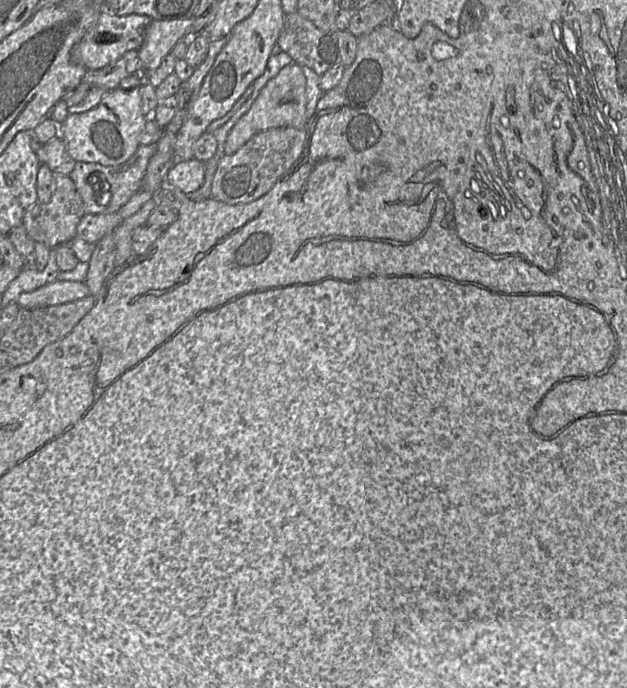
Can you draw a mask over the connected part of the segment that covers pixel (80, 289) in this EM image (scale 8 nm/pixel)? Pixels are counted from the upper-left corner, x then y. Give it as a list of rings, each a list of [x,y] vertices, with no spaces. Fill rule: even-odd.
[[[55,280],[31,292],[20,294],[17,304],[20,308],[31,309],[60,305],[89,295],[84,282]]]

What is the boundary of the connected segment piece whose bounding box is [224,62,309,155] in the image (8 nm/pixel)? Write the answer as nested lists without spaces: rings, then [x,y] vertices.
[[[292,62],[266,83],[251,108],[232,127],[225,142],[225,155],[235,153],[251,137],[262,131],[281,127],[305,129],[309,120],[306,117],[306,105],[306,77],[302,67]]]

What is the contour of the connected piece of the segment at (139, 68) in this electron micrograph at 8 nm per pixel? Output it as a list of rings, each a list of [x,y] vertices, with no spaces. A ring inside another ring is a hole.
[[[137,50],[125,52],[116,61],[96,70],[87,70],[82,78],[90,87],[104,90],[130,89],[148,83],[150,71],[145,68]]]

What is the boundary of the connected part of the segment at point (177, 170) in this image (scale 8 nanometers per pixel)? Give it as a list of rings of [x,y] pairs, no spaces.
[[[191,158],[174,163],[166,174],[165,183],[168,186],[178,188],[187,195],[198,190],[203,184],[204,178],[204,162],[196,158]]]

